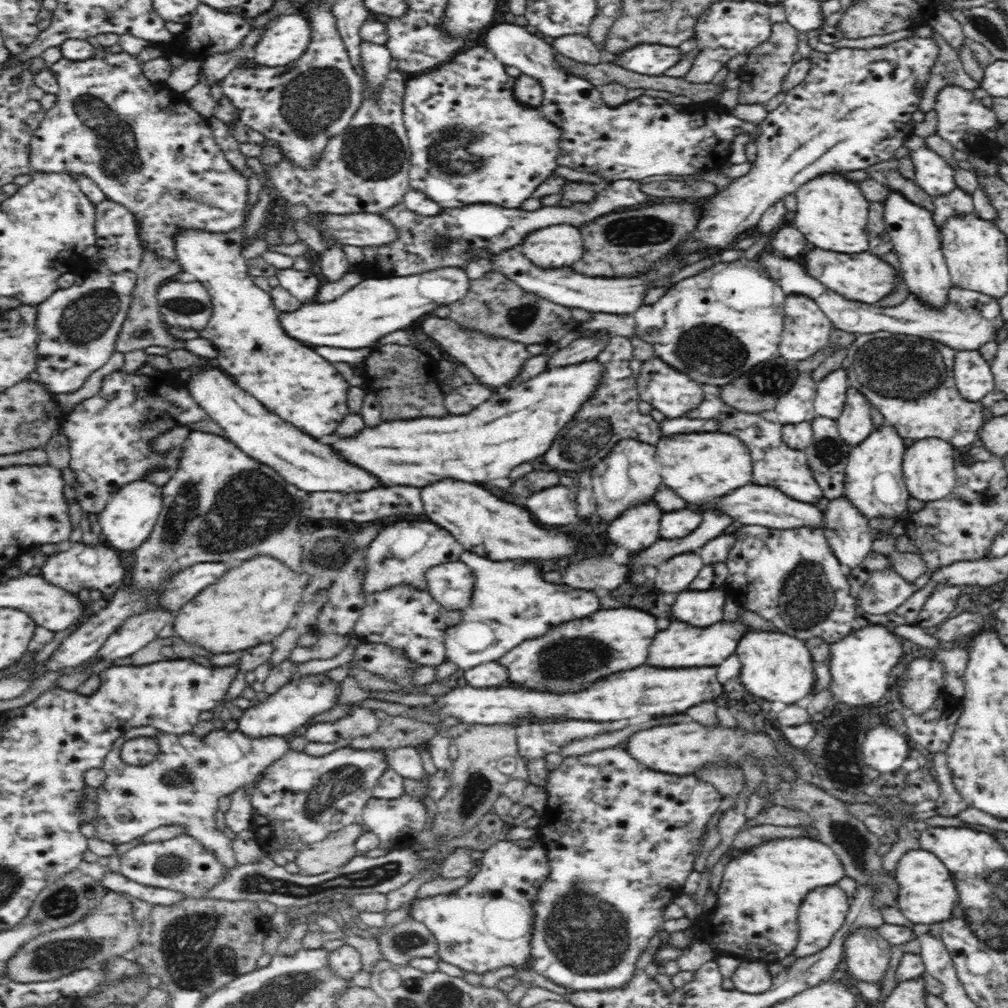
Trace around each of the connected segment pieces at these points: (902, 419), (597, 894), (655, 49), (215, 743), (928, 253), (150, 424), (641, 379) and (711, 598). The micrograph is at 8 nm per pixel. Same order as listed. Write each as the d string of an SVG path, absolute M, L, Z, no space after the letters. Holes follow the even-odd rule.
M880 331L856 335L846 349L842 368L848 373L849 387L861 392L868 404L877 408L885 422L893 426L902 438L912 438L914 441L941 438L957 449L970 447L978 440L978 432L984 424L984 405L966 400L955 386L953 366L956 353L957 350L935 340Z
M614 746L602 748L590 754L578 756L564 756L561 764L548 772L546 780L547 809L546 818L539 825L539 832L542 832L544 848L548 853L548 863L550 864L550 875L542 882L542 886L536 892L536 900L532 903L534 913L534 930L530 938L530 963L528 968L547 977L554 984L572 988L576 990L612 990L624 986L630 982L630 978L636 972L636 962L638 958L650 944L650 938L654 936L656 930L662 929L665 922L664 910L672 900L680 894L684 882L694 871L694 862L702 850L702 841L707 838L706 826L713 818L722 802L723 794L720 794L716 787L707 783L698 776L682 776L680 774L666 774L648 768L646 765L634 759L630 753Z
M642 43L622 51L617 55L618 66L638 74L662 75L681 59L678 47Z
M140 726L128 730L114 742L112 750L106 754L100 766L106 771L106 780L102 786L96 788L96 818L90 821L95 826L95 836L116 847L118 844L126 844L134 838L140 838L159 826L182 825L184 827L182 834L198 839L204 845L204 849L214 851L214 855L223 866L232 869L238 862L234 856L232 841L216 828L214 821L216 803L221 796L230 796L237 788L256 782L263 770L286 754L286 750L289 750L288 742L283 737L250 738L238 730L235 732L226 732L225 729L214 730L205 738L194 737L192 732L182 735L165 734L152 726ZM139 737L156 738L159 752L146 766L130 766L122 760L120 751L124 742Z
M891 189L890 196L884 200L883 205L883 221L893 249L898 255L903 280L909 292L932 310L942 310L946 306L946 298L953 284L941 250L941 238L934 224L932 211L917 206L897 190Z
M144 365L132 374L119 369L107 375L98 394L74 406L71 412L65 414L61 424L61 430L70 443L69 467L75 476L73 484L77 494L75 500L80 503L82 511L98 514L122 485L140 479L146 480L144 476L147 476L147 472L152 469L170 469L174 472L179 465L180 450L172 450L166 456L155 454L150 448L151 440L172 427L208 419L211 418L192 398L187 384L183 383L178 372L158 371Z
M657 356L642 362L640 376L636 380L638 380L639 400L650 403L654 409L660 410L666 419L680 418L704 400L705 394L702 391L702 385L692 380L682 371L676 370L666 362L662 362Z
M724 589L704 590L704 592L688 590L676 596L672 614L680 622L690 622L690 626L706 628L722 620L724 604L728 598Z

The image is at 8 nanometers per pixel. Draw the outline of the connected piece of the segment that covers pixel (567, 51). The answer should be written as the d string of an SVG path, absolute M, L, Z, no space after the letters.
M567 34L566 36L559 36L554 39L553 47L558 53L576 62L600 63L600 50L596 48L596 44L588 35Z

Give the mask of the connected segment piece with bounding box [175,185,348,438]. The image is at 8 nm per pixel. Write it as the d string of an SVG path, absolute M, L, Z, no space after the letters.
M263 185L258 197L259 200L254 205L256 209L249 215L244 223L245 228L240 233L236 230L227 233L212 233L200 229L180 229L175 234L177 261L184 272L192 274L207 288L211 296L212 318L210 318L208 328L200 332L200 337L212 340L214 346L218 348L218 366L223 371L226 370L238 382L240 388L244 388L246 392L256 396L256 400L260 400L270 412L276 412L276 414L280 412L278 414L280 418L284 418L286 422L294 424L296 428L300 428L302 432L314 436L314 438L328 436L336 430L338 422L344 420L344 414L348 414L348 406L346 406L348 382L338 374L338 370L328 360L324 360L314 350L300 344L298 340L286 336L286 332L282 330L280 320L278 320L280 312L274 308L272 298L252 281L253 271L246 265L241 243L244 237L252 239L256 236L258 229L266 222L265 214L268 207L277 203L270 185Z

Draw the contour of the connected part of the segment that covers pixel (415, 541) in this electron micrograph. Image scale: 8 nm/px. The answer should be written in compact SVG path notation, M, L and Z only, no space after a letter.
M398 522L394 526L386 526L367 548L362 586L366 596L401 585L427 591L426 572L432 566L460 560L460 554L464 552L454 536L432 522Z

